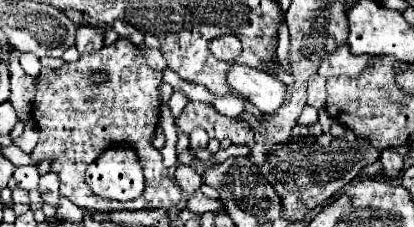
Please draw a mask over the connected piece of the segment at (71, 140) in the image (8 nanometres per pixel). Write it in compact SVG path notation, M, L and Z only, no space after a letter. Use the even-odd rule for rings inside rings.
M117 39L113 45L103 47L101 51L95 51L93 55L81 55L75 63L65 63L61 69L45 69L37 77L37 95L33 103L33 117L35 123L39 125L39 142L31 153L33 165L37 165L43 159L51 159L51 171L57 173L61 187L59 193L73 201L81 209L97 209L97 211L113 211L113 209L169 209L179 203L181 199L181 189L173 183L169 177L167 167L163 165L161 153L153 147L153 135L159 123L159 101L157 101L157 91L161 83L161 73L147 67L145 61L137 55L135 45L129 43L127 39ZM93 75L103 75L103 83L93 83ZM113 143L125 143L133 147L139 155L140 163L143 163L145 171L145 191L139 199L133 201L117 201L111 199L101 199L89 191L85 183L85 169L87 165L99 157L109 145Z

